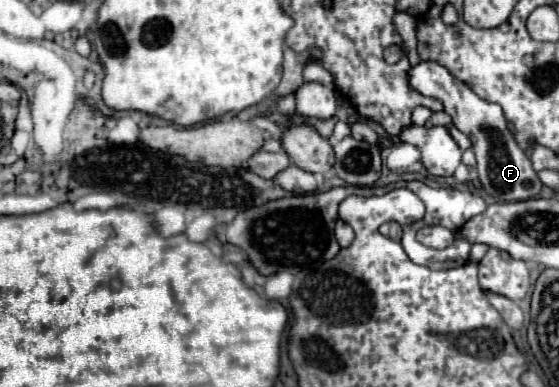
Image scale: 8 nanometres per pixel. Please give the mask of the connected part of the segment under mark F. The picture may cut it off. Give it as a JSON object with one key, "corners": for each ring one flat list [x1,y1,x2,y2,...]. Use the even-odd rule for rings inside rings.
{"corners":[[423,60,417,66,411,66,407,76,409,76,409,86,413,90,417,90,423,96,439,100,445,106,445,112,453,118,453,124,465,136,469,136,477,158,479,182,489,196,493,196,497,202,519,202,539,196,543,184,537,172,533,170,531,160,519,148,513,134,509,132,509,124,505,122,501,106,481,100,477,94,473,94,469,86,465,86,465,82,453,78,453,74,449,74,449,70,445,70,445,66,437,62]]}

